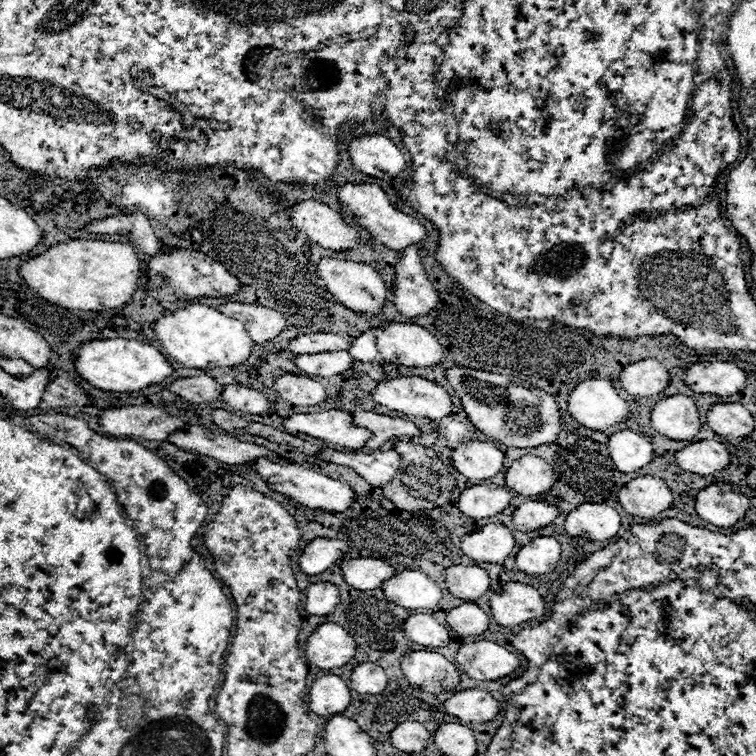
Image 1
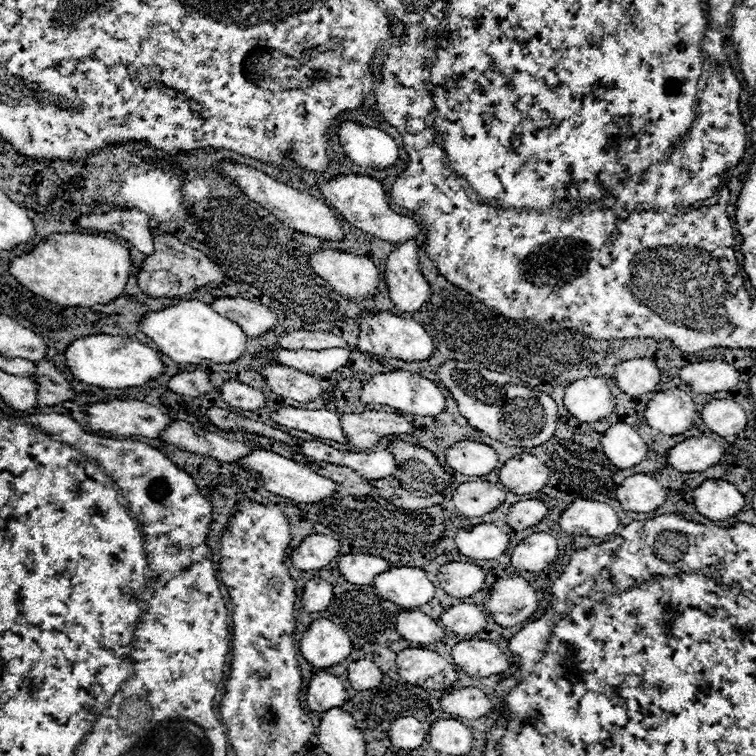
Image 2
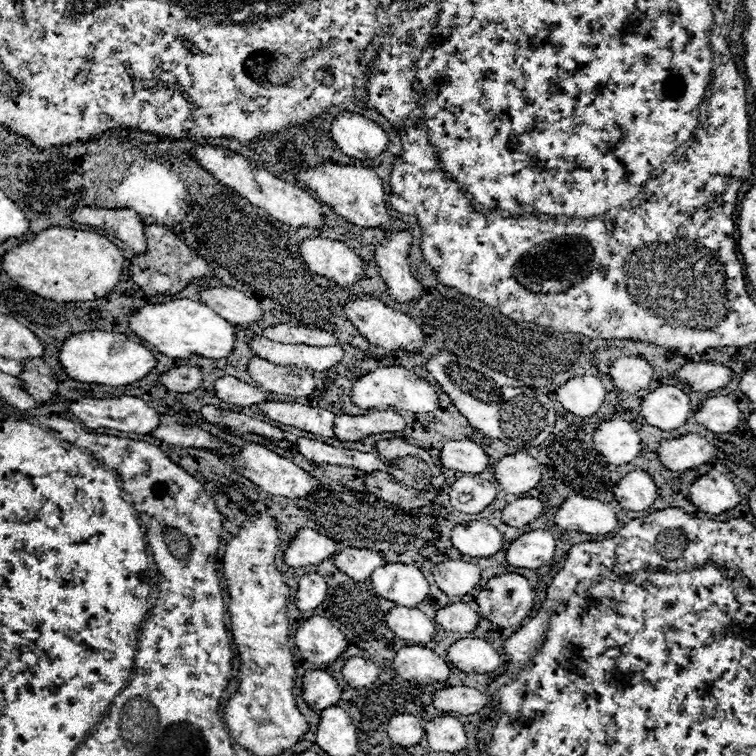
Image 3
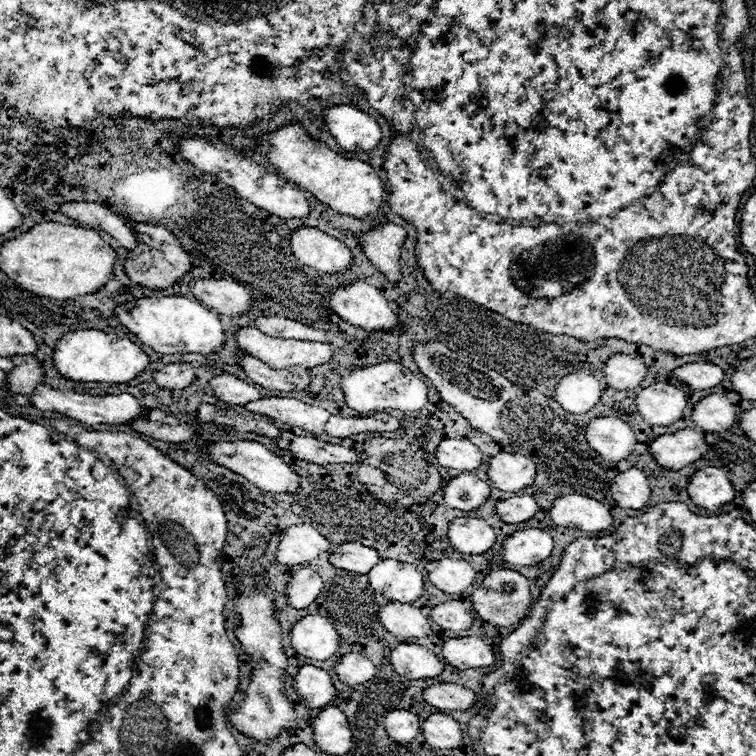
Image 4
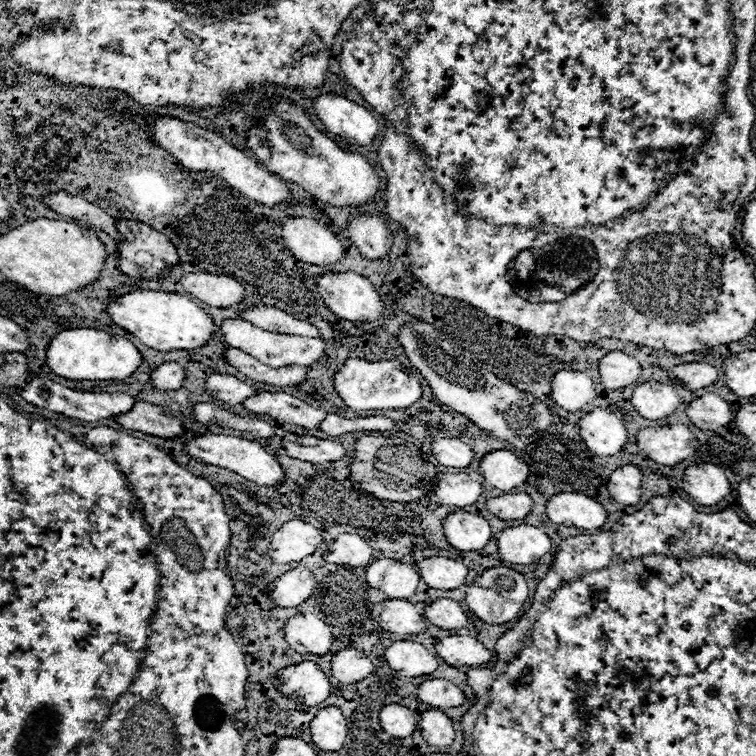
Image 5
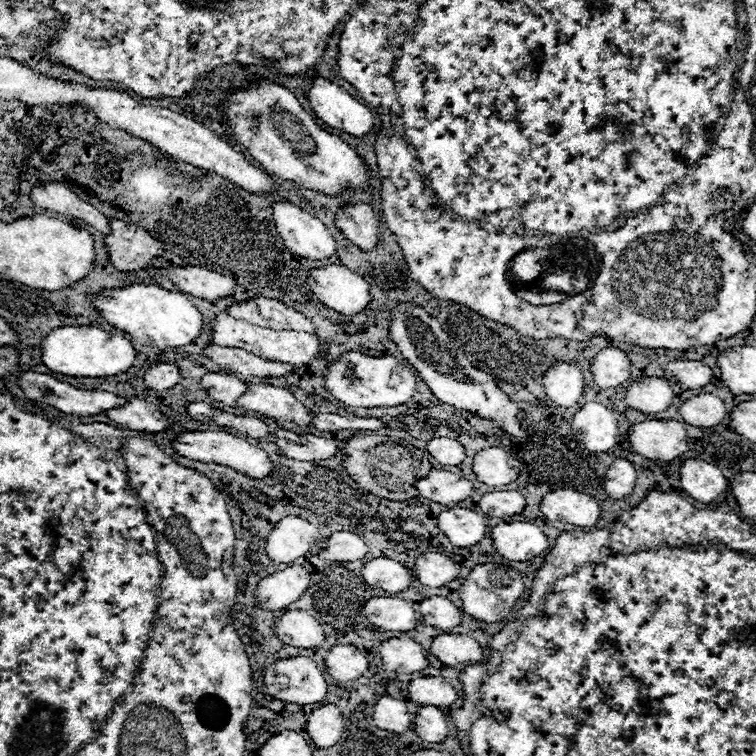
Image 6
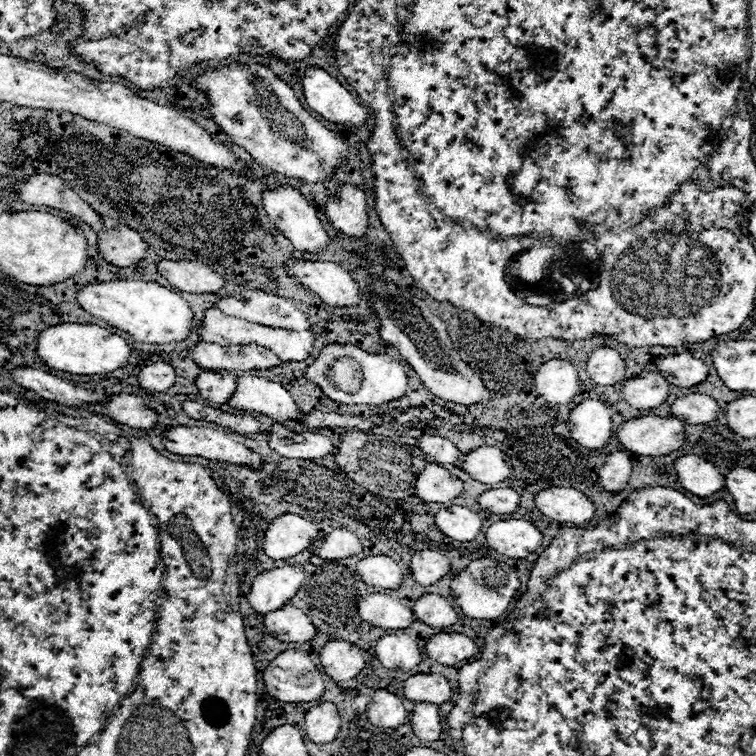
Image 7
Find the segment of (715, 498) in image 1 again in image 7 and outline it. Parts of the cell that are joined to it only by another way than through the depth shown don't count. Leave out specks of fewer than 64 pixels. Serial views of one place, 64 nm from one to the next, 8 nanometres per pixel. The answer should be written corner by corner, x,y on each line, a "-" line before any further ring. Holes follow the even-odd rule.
696,454
678,458
676,472
682,488
698,498
708,498
724,488
724,476
718,472
718,468

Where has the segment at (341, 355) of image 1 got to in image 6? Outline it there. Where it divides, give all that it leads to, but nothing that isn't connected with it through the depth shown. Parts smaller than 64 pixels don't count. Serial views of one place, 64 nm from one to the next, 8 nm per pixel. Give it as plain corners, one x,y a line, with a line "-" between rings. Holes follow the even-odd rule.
226,312
216,316
216,320
212,324
212,340
214,340
214,344
220,344
220,346
242,348
242,350
248,350
248,352
264,358
264,360
284,362
284,364
292,364
292,366
302,366
302,364
312,362
320,350
320,340
314,334
288,332
288,330
268,330
262,326
254,326
246,320
236,320

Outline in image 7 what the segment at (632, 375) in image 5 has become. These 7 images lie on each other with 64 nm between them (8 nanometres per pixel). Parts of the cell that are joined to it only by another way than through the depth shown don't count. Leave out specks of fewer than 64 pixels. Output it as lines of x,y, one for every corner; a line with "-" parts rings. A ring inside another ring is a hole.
598,348
586,362
588,376
598,386
612,386
626,380
626,362
614,348

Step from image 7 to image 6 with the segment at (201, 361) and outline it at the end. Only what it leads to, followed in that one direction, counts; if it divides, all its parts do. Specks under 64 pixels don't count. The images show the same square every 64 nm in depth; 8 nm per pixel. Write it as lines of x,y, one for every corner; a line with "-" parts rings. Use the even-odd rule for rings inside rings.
216,344
206,348
206,356
224,368
230,368
232,372
238,372
242,376
254,376
254,378
282,378
296,370
292,364
266,362
246,350
224,348

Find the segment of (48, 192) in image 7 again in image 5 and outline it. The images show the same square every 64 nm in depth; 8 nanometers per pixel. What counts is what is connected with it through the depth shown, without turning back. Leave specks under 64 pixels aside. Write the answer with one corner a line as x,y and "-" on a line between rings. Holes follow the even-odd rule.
58,192
58,194
52,194
52,196
44,198
44,204
50,206
54,212
58,212
62,216
84,220
90,226
100,228
102,232
110,234
114,240
122,240
122,234
116,228
116,218
112,218
104,210
100,210
96,204
92,204
84,198
68,196
66,192

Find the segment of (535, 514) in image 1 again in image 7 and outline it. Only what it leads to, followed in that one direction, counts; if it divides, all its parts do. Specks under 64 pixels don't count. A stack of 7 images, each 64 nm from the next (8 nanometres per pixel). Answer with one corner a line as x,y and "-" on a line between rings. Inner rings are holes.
492,488
480,494
478,504
486,514
492,514
492,516
512,514
520,506
520,496
516,490
510,490
510,488

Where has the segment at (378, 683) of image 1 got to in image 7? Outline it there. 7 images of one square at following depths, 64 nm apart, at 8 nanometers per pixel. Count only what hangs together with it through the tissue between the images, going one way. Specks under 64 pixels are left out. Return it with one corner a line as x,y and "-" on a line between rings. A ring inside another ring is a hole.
330,640
320,654
320,664
332,680
344,682
356,678
360,670
366,666
366,660
354,644

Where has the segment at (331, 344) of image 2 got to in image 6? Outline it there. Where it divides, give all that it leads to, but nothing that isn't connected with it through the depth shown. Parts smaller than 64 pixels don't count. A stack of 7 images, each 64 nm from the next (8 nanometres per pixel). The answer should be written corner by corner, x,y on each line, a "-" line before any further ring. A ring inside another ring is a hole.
252,298
252,300
230,306
228,314
240,320
252,322
256,326
272,328
272,330
294,330
294,332
316,334
316,328
308,318
304,318
300,312
296,312
294,308
288,308
278,300

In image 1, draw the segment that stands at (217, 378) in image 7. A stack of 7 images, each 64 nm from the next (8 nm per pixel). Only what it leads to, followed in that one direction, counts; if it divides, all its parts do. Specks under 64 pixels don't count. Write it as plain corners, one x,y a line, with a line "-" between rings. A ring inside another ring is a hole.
226,386
222,392
222,400
234,410
248,414
264,414
270,408
270,402
262,392
246,386

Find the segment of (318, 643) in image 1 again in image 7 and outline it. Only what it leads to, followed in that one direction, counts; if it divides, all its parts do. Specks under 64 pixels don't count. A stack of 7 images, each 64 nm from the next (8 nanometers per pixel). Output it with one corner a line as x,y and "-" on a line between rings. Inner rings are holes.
290,604
266,614
264,626
280,642
308,642
316,636
316,628
310,618

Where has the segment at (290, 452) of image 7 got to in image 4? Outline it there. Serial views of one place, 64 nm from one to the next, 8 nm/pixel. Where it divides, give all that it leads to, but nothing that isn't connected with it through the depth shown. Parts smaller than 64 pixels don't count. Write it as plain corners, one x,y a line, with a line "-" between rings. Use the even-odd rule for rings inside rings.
294,436
292,444
290,444
290,452
292,456
306,460
306,462
314,462
320,466
326,464
358,464
360,462
360,454
354,450
348,450
340,444
328,444
328,442
320,442
316,438
308,438
308,436

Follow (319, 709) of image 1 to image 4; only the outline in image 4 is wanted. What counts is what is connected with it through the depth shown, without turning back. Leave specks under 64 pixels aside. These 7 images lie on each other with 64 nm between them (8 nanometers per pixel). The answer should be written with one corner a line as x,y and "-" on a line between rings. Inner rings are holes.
302,666
294,678
294,688
298,696
310,708
324,708
336,698
336,688
328,672
316,666

